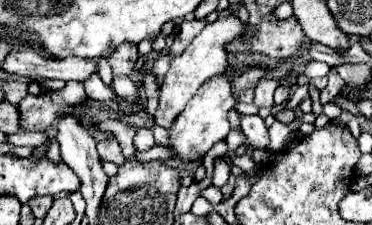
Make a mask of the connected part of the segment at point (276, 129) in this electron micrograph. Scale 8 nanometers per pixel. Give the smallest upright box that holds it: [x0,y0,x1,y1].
[268,112,315,151]

